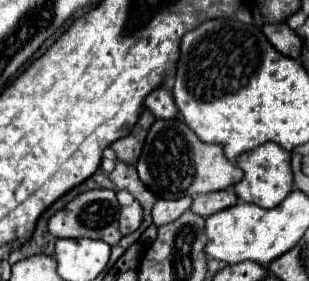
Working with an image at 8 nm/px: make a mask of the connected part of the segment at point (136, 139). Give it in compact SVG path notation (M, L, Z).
M144 107L144 111L138 117L138 123L132 127L130 135L114 141L110 147L114 149L116 157L128 163L136 163L138 155L142 151L142 143L146 139L146 131L150 129L150 125L154 123L154 115L150 115L150 111Z

